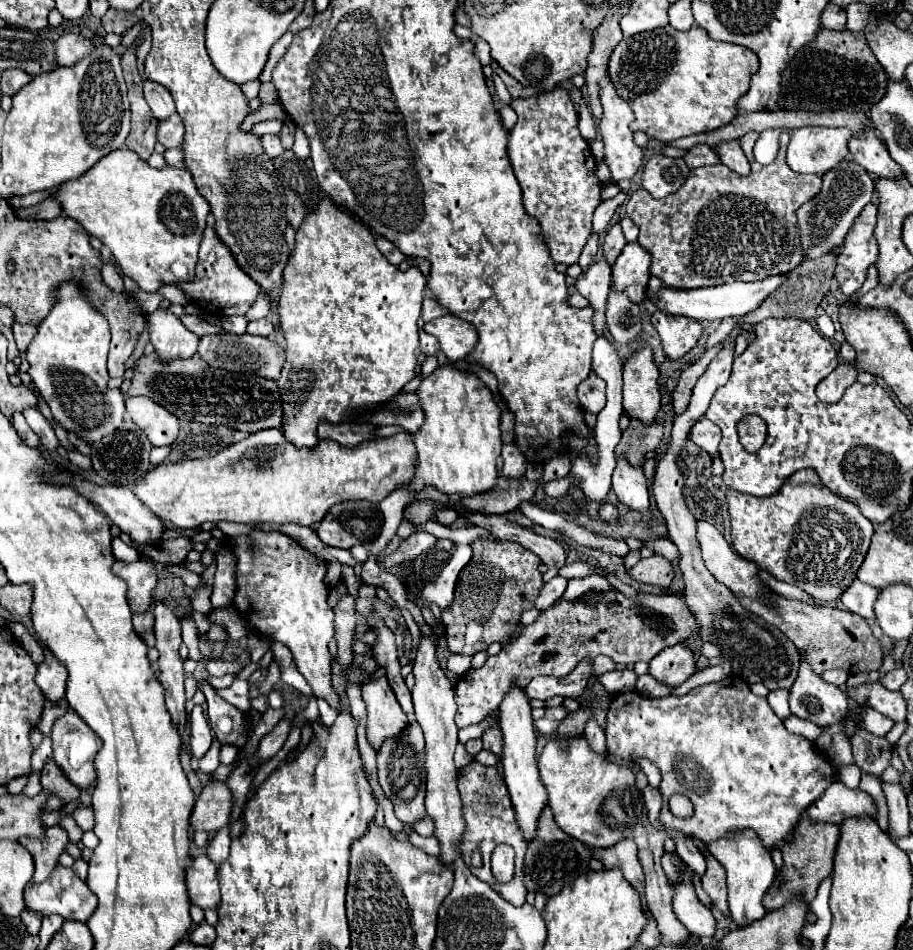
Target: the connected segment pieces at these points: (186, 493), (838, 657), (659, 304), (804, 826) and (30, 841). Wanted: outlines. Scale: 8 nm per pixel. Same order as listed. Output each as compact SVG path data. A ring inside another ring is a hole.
M261 430L215 456L151 466L133 492L175 528L199 528L205 522L221 520L251 526L263 522L315 526L339 502L381 502L391 490L411 482L415 464L417 450L409 432L361 442L353 448L321 440L315 448L297 450L281 436L281 430Z
M777 596L777 600L771 600L771 604L775 604L771 608L765 604L759 604L759 600L749 600L749 598L739 598L739 602L745 604L745 608L751 610L753 614L763 616L769 624L777 626L797 646L801 660L809 662L815 674L821 674L833 668L841 668L849 674L859 674L859 672L879 670L883 664L881 642L873 636L869 624L853 612L831 608L831 606L809 606L805 602L789 600L783 596Z
M769 276L759 282L733 282L733 284L711 286L711 288L691 288L689 292L663 286L651 302L655 304L655 308L669 314L689 316L695 320L723 320L729 316L743 316L753 312L783 280L787 280L787 276Z
M801 818L795 828L793 842L787 842L781 848L783 862L785 862L781 876L785 878L785 884L779 884L775 880L763 898L763 906L767 910L775 910L775 908L781 908L785 902L793 900L793 896L805 896L805 902L811 902L817 894L821 880L825 880L833 872L833 856L835 856L835 848L839 842L839 834L841 834L839 824L811 822L809 818Z
M51 826L47 828L45 832L45 838L41 840L35 840L35 838L21 838L19 840L29 852L31 856L35 858L35 874L33 874L33 880L35 884L43 882L51 872L53 868L59 864L59 856L63 854L69 838L67 838L67 832L61 828L61 826Z

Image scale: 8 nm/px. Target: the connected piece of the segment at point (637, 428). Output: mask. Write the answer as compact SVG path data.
M631 418L627 430L623 430L623 438L615 452L621 452L625 458L629 458L631 464L639 464L647 452L653 452L659 442L665 438L661 422L653 422L651 426L641 424L639 420Z

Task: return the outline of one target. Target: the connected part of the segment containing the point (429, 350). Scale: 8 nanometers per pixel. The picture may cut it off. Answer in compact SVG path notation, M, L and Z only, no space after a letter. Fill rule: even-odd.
M419 332L421 334L421 350L423 350L423 354L425 356L429 356L429 354L437 354L439 352L439 344L437 344L437 338L433 338L433 336L429 336L427 332Z

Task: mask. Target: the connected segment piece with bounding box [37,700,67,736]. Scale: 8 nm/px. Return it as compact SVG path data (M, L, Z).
M61 700L59 704L53 704L53 702L45 702L45 710L43 710L43 716L41 716L41 722L39 722L39 730L43 732L43 734L47 734L47 736L51 736L51 726L53 726L53 722L61 716L61 714L65 714L67 712L67 702L65 700Z

